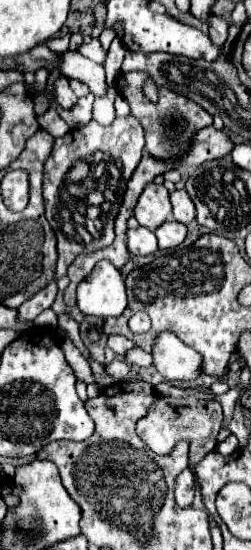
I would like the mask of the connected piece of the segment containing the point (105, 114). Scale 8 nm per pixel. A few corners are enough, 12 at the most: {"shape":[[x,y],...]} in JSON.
{"shape":[[116,91],[104,93],[94,101],[94,119],[110,125],[116,117]]}

